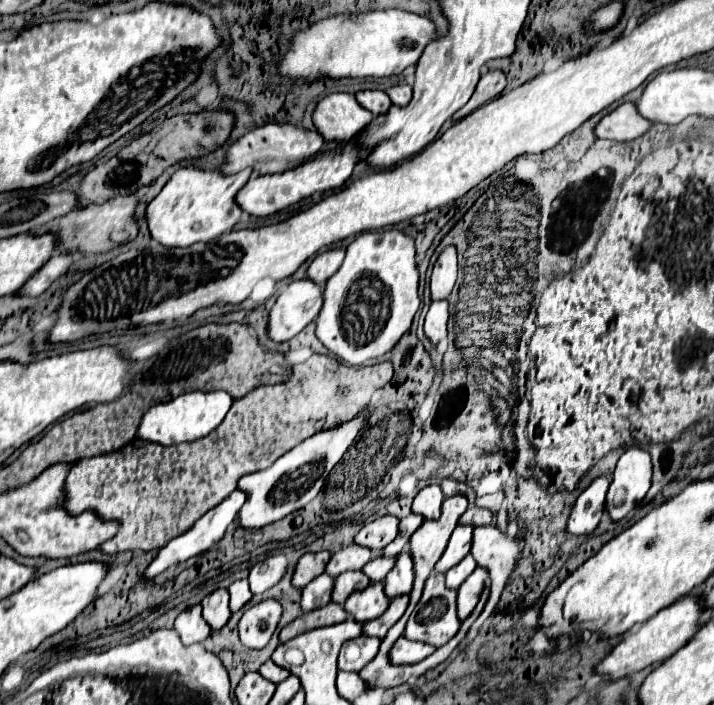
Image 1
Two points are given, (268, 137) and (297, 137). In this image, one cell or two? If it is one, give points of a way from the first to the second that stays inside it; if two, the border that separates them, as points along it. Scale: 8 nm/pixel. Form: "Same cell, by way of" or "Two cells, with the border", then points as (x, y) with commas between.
Same cell, by way of (283, 139)

